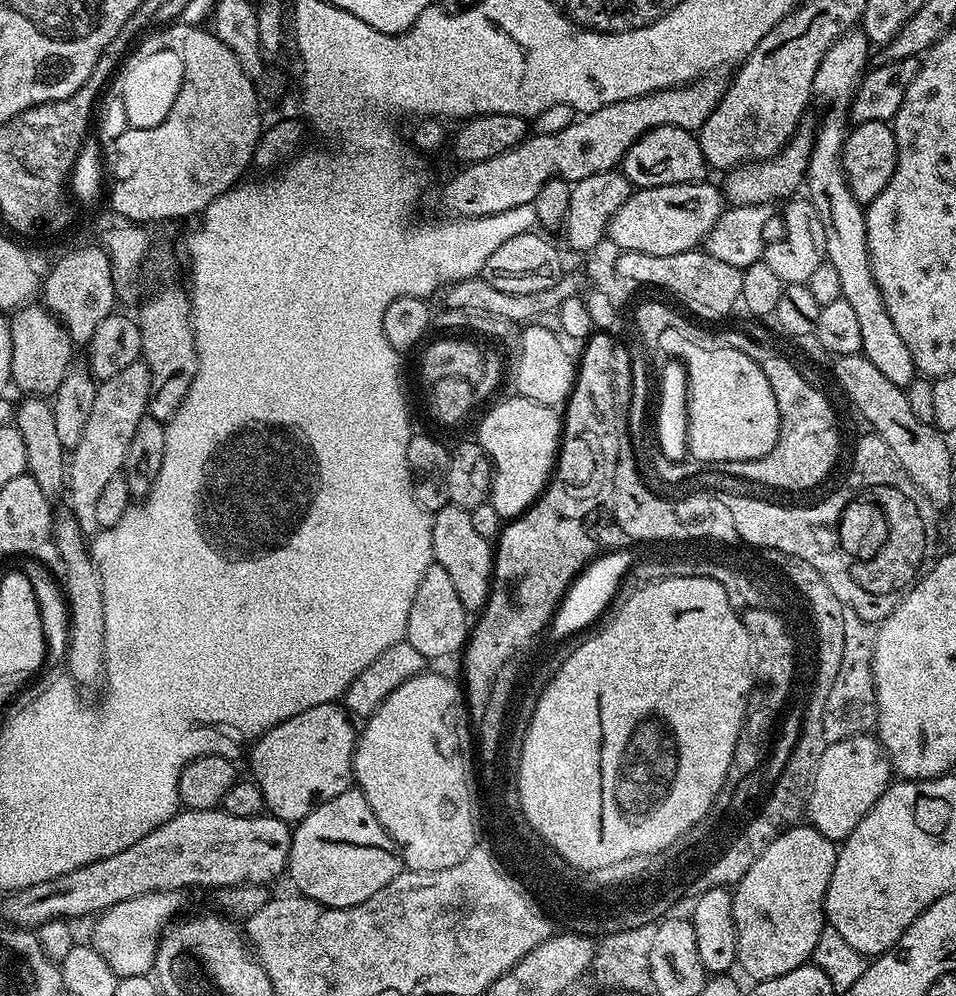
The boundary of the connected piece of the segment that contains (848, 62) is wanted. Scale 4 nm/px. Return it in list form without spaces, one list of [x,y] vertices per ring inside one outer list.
[[[859,27],[851,28],[850,31],[842,33],[830,45],[826,54],[822,56],[822,62],[818,64],[818,74],[814,74],[812,91],[819,99],[821,96],[832,109],[829,110],[828,117],[821,122],[820,129],[814,132],[812,153],[808,159],[806,196],[818,210],[818,214],[822,218],[824,233],[828,236],[826,238],[827,263],[832,264],[834,270],[838,270],[838,278],[842,278],[842,298],[846,302],[850,302],[854,315],[858,318],[858,331],[862,333],[860,352],[870,362],[874,362],[874,366],[878,366],[880,373],[885,378],[890,378],[890,382],[894,382],[894,386],[907,389],[908,385],[918,376],[914,366],[914,358],[910,354],[910,350],[906,350],[906,342],[902,342],[902,338],[898,338],[898,330],[894,330],[894,322],[890,322],[890,314],[886,314],[886,302],[882,302],[882,294],[878,290],[878,286],[874,282],[874,274],[870,270],[868,243],[866,242],[866,222],[864,221],[865,209],[854,198],[854,194],[848,185],[848,175],[844,172],[844,144],[848,141],[850,131],[850,120],[846,113],[851,109],[852,99],[855,98],[856,92],[860,88],[864,73],[869,71],[868,51],[870,51],[868,35]]]

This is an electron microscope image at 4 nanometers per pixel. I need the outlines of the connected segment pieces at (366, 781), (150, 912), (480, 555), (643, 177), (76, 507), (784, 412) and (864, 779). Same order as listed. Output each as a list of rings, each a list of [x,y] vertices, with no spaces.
[[[431,670],[419,672],[414,678],[402,682],[402,686],[398,686],[398,690],[394,690],[394,694],[390,694],[390,698],[386,698],[386,702],[382,702],[382,706],[378,706],[378,710],[374,710],[374,714],[367,717],[363,724],[358,732],[356,754],[352,758],[354,784],[366,798],[366,802],[370,802],[370,810],[374,810],[378,822],[382,822],[382,826],[399,848],[400,857],[404,860],[404,868],[413,872],[433,872],[434,870],[446,870],[450,866],[458,866],[458,862],[462,862],[466,854],[470,854],[470,850],[477,847],[478,844],[476,840],[478,768],[474,763],[474,732],[473,729],[472,732],[468,729],[470,713],[463,687],[457,681],[455,684],[450,677],[439,676],[438,673],[431,672]]]
[[[179,891],[175,892],[144,892],[141,896],[130,898],[126,902],[118,902],[110,906],[105,912],[99,913],[96,925],[92,928],[90,943],[97,948],[110,962],[116,975],[148,976],[156,963],[156,948],[160,944],[160,937],[166,929],[181,915],[180,907],[184,900]]]
[[[449,502],[442,506],[432,517],[432,558],[435,563],[450,574],[454,581],[454,590],[462,598],[462,606],[469,613],[476,614],[483,609],[492,587],[494,575],[494,548],[486,538],[481,538],[474,526],[471,511]]]
[[[658,126],[630,146],[624,155],[622,171],[628,183],[636,188],[657,188],[671,184],[699,184],[709,175],[708,163],[704,161],[702,146],[693,133],[678,126]]]
[[[143,362],[126,366],[126,370],[114,374],[114,378],[97,383],[94,407],[90,409],[90,418],[86,418],[86,430],[82,430],[81,441],[70,450],[66,460],[67,507],[85,537],[91,538],[98,531],[98,498],[102,495],[102,489],[115,476],[121,475],[126,462],[126,450],[130,450],[130,438],[134,438],[138,422],[147,413],[151,389],[150,370]]]
[[[770,346],[766,354],[758,358],[758,366],[762,374],[766,374],[766,382],[770,382],[770,390],[774,390],[774,402],[778,402],[780,415],[780,433],[778,442],[774,442],[774,450],[757,460],[727,460],[726,462],[702,462],[692,460],[694,470],[701,477],[729,476],[732,480],[749,480],[750,483],[765,484],[768,488],[785,488],[788,492],[800,492],[803,488],[812,490],[815,482],[828,471],[836,452],[836,436],[833,432],[832,414],[828,411],[826,400],[812,391],[807,375],[801,373],[781,354],[774,358],[770,354]]]
[[[875,735],[851,736],[842,742],[829,744],[826,754],[822,754],[822,762],[818,763],[808,799],[806,816],[811,827],[819,830],[826,838],[843,842],[852,833],[854,826],[866,818],[874,802],[882,798],[893,780],[892,761]]]

